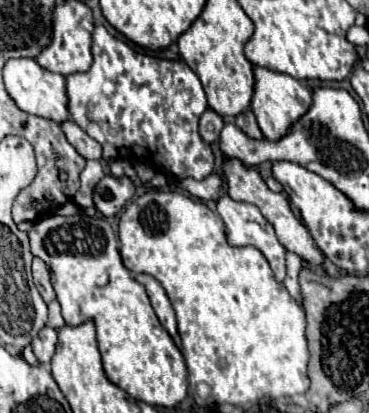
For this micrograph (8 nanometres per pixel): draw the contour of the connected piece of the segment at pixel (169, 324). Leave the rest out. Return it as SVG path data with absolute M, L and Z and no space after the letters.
M138 273L138 275L134 275L134 279L136 279L140 285L146 287L146 293L148 293L148 297L150 297L150 301L152 301L152 307L154 307L160 323L166 327L166 331L168 331L174 339L178 339L176 315L174 315L174 309L172 309L172 305L170 305L170 299L168 299L164 287L162 287L154 277L150 277L150 275Z

